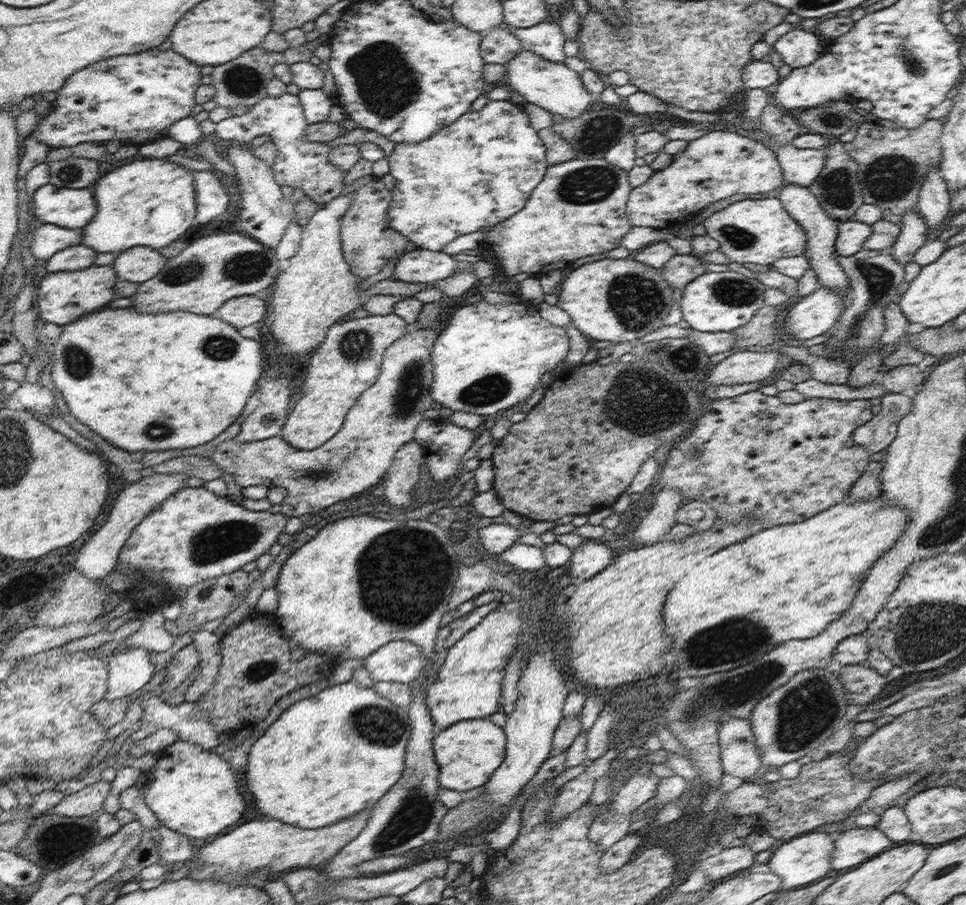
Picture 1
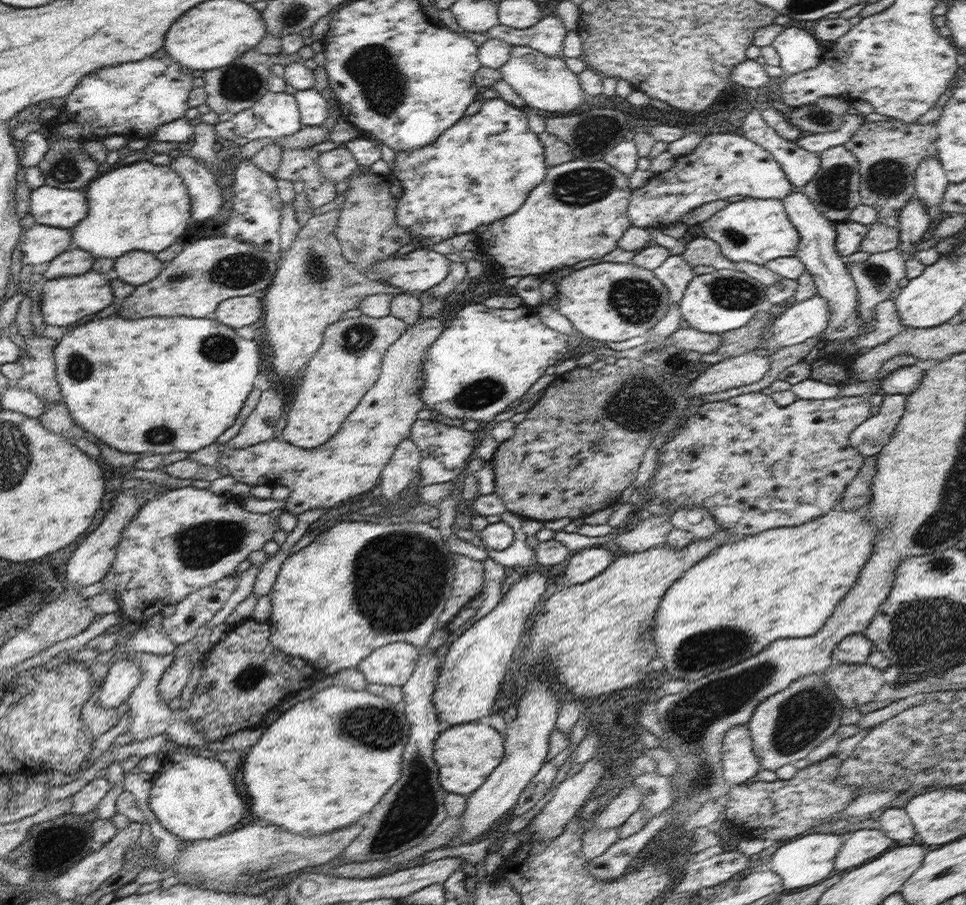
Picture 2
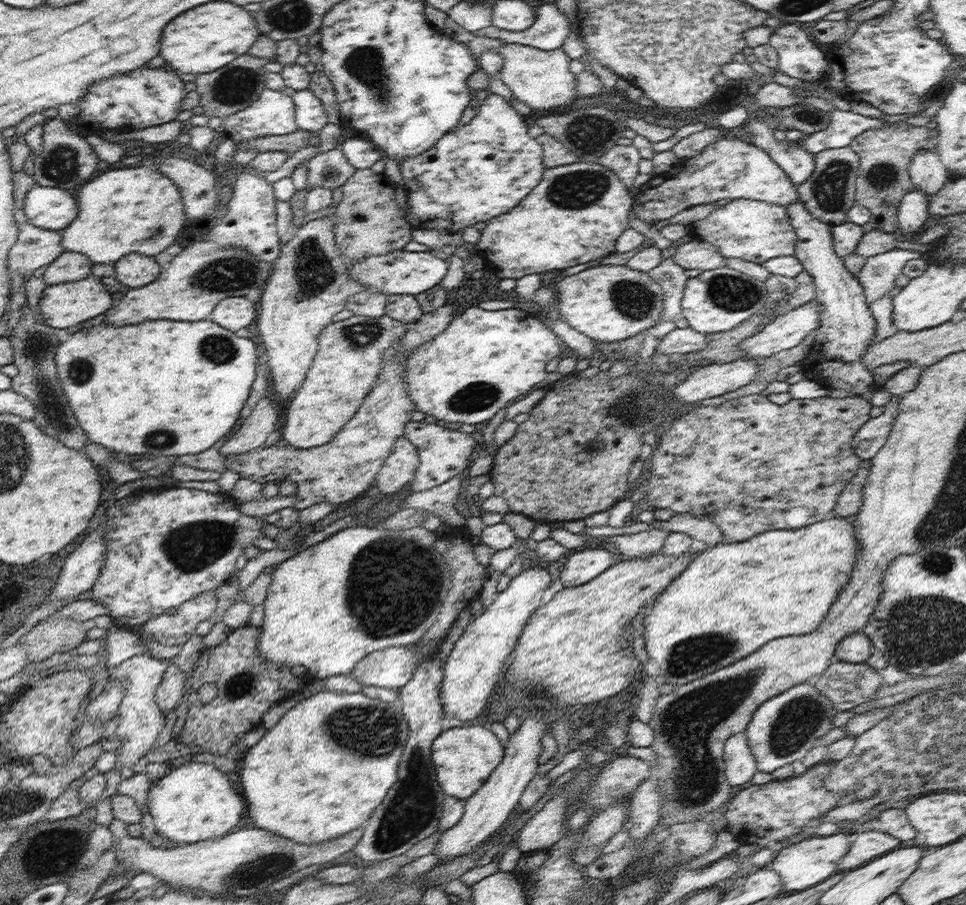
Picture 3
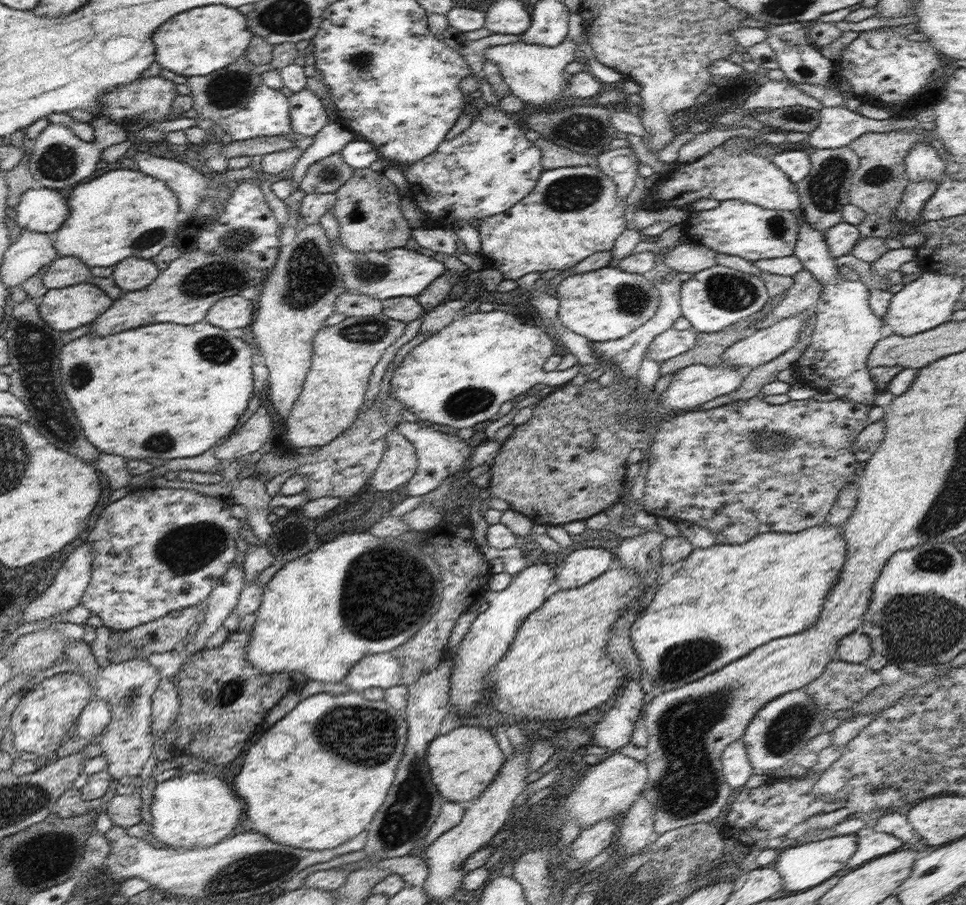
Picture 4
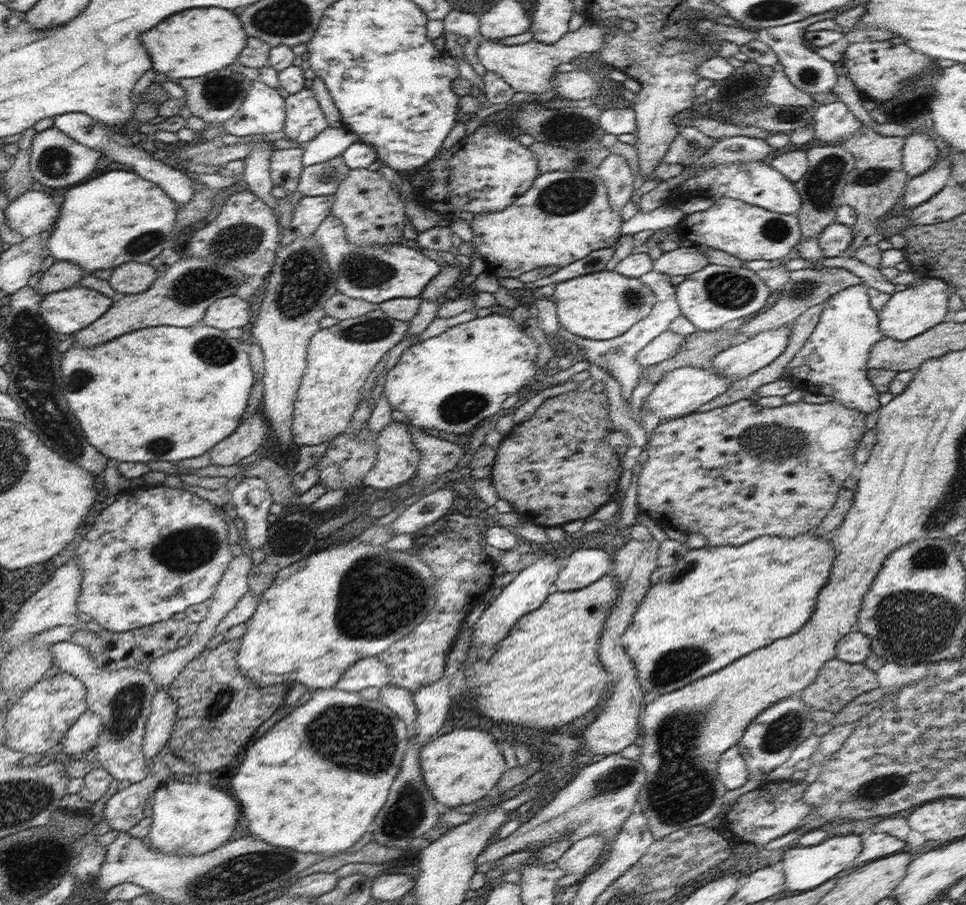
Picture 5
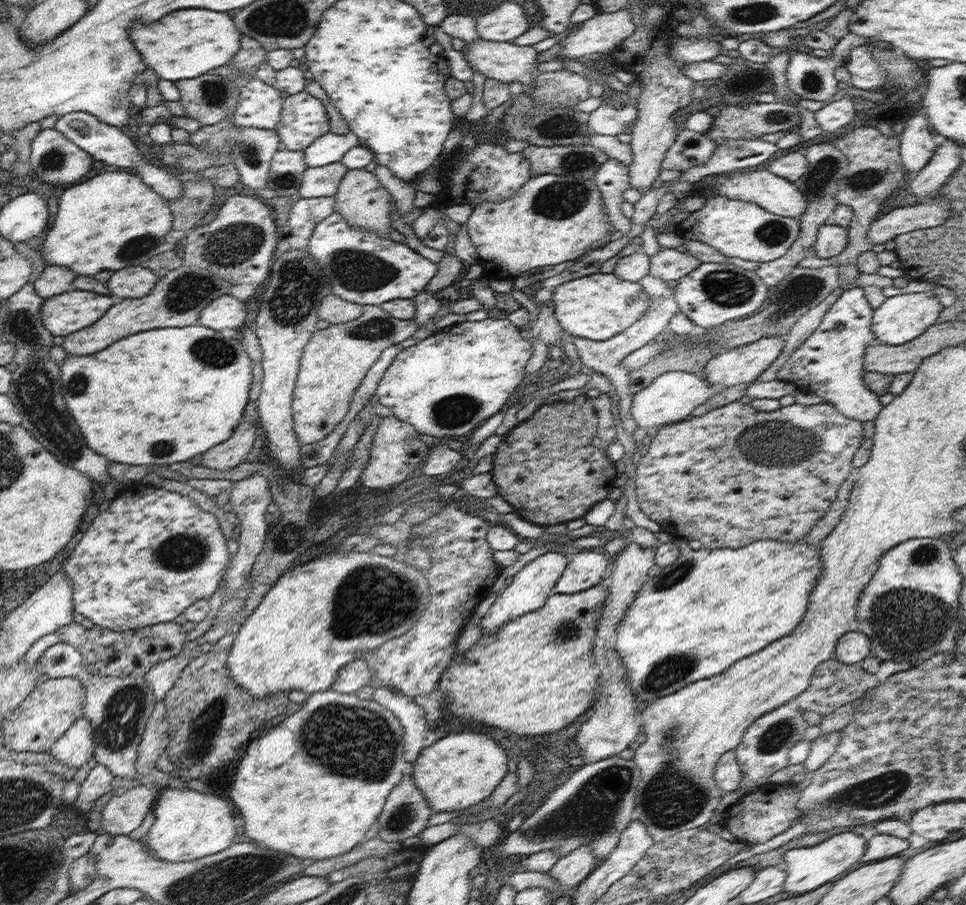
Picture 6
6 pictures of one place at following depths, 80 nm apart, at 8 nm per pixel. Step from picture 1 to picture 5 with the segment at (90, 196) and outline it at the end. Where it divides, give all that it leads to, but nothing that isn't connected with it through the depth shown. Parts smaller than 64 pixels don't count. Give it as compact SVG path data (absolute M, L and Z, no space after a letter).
M26 192L5 209L6 224L24 238L54 230L60 216L58 203L48 192Z

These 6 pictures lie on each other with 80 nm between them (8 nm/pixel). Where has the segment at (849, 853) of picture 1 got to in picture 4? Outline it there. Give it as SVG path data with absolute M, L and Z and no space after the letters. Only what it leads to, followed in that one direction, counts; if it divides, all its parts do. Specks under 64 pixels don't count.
M878 832L878 834L870 834L870 836L862 836L858 838L858 850L852 856L852 860L848 862L848 870L856 870L862 864L880 858L884 854L890 854L894 850L898 850L902 846L902 840L898 840L892 834L886 832Z

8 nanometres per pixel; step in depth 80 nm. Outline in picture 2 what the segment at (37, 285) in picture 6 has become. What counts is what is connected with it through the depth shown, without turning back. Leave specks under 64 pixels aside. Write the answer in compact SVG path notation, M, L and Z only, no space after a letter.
M70 246L48 263L44 279L52 280L61 276L80 276L92 268L95 259L93 254L88 251Z

